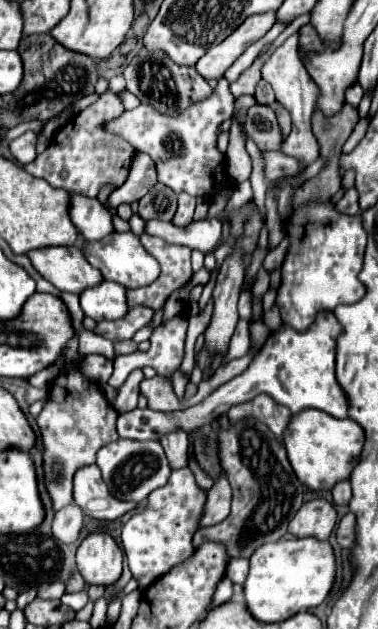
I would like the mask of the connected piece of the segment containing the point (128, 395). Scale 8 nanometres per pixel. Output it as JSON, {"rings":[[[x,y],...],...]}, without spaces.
{"rings":[[[135,369],[135,371],[127,377],[127,381],[119,387],[119,395],[117,395],[117,401],[115,401],[115,405],[113,405],[119,413],[137,407],[139,381],[141,381],[141,379],[143,379],[143,371],[141,371],[141,369]]]}

